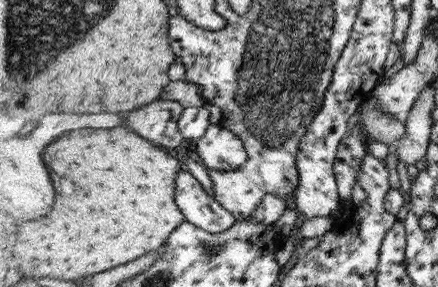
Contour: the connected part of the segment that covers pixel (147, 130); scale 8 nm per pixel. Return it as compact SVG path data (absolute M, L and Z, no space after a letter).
M177 101L155 102L139 112L129 114L127 126L165 146L169 152L179 152L186 137L181 133L179 121L185 114L186 107Z

